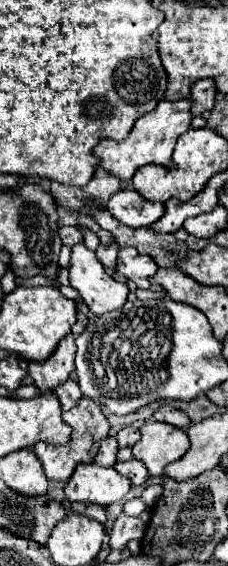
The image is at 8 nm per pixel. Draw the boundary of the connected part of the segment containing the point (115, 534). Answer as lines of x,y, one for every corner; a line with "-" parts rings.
120,514
114,522
114,528
110,530
110,550
120,550
130,540
142,538
144,530
146,530
146,524
142,518
130,518

